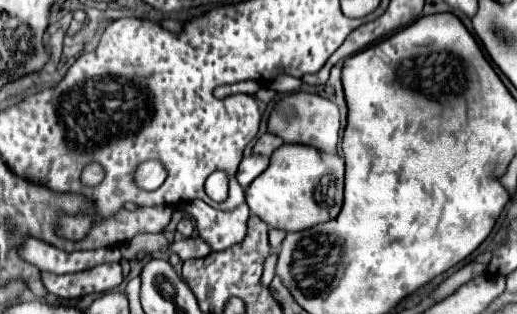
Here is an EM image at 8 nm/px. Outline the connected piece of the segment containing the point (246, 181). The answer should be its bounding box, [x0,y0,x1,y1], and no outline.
[237,156,269,188]

